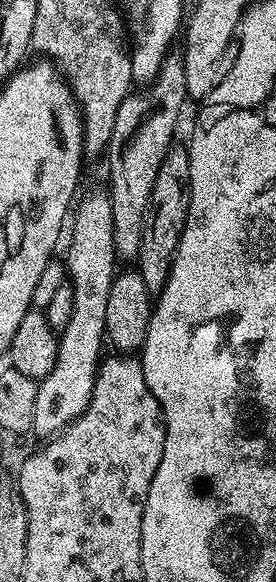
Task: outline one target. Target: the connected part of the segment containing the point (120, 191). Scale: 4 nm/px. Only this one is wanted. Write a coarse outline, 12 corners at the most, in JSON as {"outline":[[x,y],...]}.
{"outline":[[185,57],[119,105],[113,250],[136,260],[145,206],[187,103]]}

